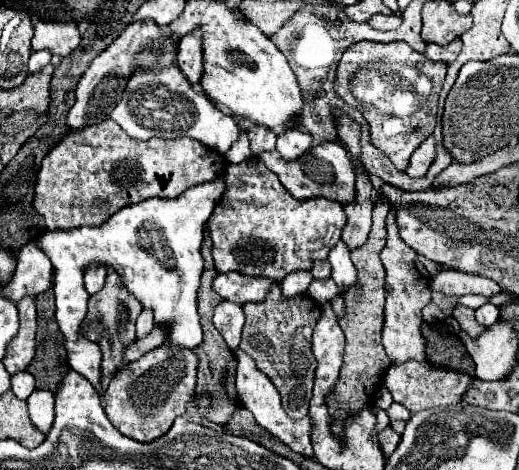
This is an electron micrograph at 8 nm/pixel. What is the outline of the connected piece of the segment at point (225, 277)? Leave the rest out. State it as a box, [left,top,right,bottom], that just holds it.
[213,271,271,305]

